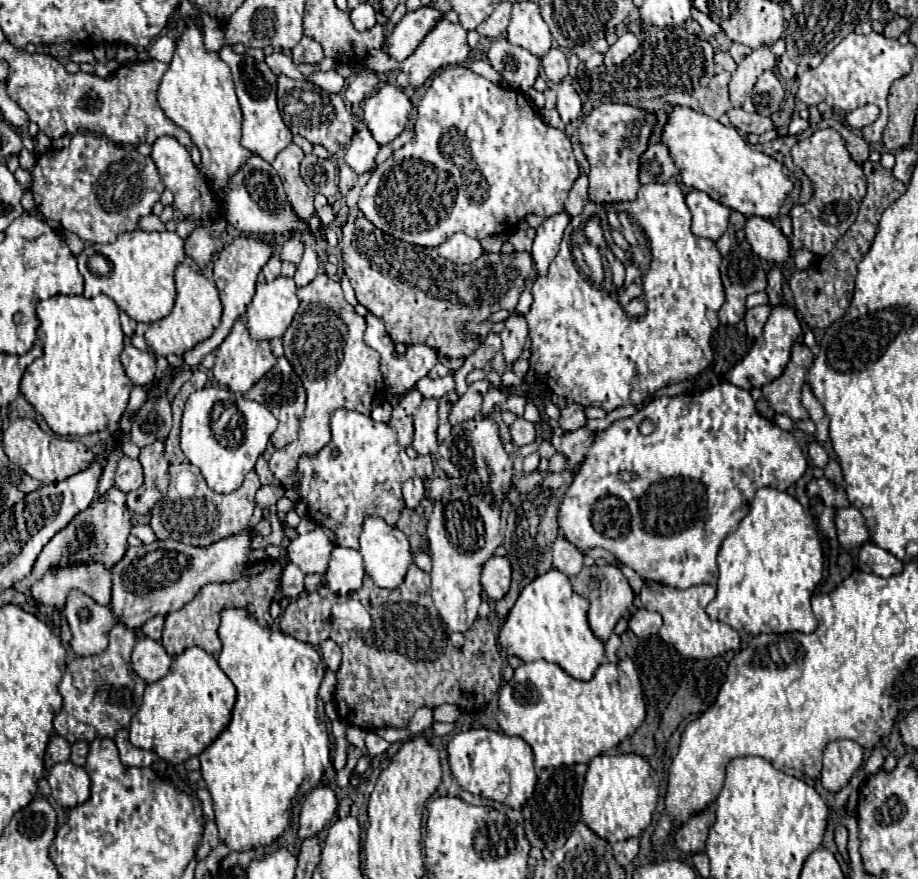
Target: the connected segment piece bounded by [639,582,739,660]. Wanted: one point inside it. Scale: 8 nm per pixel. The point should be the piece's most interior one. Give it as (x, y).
(685, 625)

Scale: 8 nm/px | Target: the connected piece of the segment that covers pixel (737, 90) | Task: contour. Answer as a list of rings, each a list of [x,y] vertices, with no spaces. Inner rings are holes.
[[[769,46],[755,48],[749,56],[745,56],[743,62],[737,64],[737,70],[733,72],[729,82],[729,94],[733,106],[741,106],[747,92],[753,88],[757,76],[763,70],[771,70],[773,66],[775,66],[775,54],[771,52]]]

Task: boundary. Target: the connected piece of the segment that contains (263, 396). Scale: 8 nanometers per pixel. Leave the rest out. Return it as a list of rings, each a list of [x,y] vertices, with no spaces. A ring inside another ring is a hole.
[[[285,356],[277,358],[275,366],[245,396],[249,400],[257,400],[259,404],[267,406],[275,414],[275,418],[279,420],[279,426],[271,436],[271,442],[273,442],[275,448],[283,448],[285,444],[297,440],[299,420],[303,418],[303,412],[305,412],[305,388],[303,388],[299,376],[293,372],[293,368],[291,368],[291,364]]]

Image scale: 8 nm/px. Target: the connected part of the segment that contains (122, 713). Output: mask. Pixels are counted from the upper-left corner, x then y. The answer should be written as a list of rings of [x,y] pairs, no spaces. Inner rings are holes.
[[[117,622],[109,634],[105,652],[85,658],[75,658],[67,664],[59,692],[63,694],[63,710],[55,716],[55,732],[67,742],[93,742],[95,738],[115,738],[115,732],[129,728],[131,718],[137,714],[145,682],[131,670],[131,650],[137,636]]]

